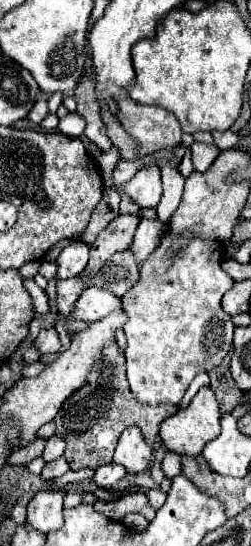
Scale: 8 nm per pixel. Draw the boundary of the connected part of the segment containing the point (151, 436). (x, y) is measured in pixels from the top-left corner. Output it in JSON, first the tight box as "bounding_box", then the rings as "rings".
{"bounding_box":[55,344,177,472],"rings":[[[113,344],[105,348],[105,364],[101,368],[99,386],[97,386],[97,374],[93,372],[93,376],[89,378],[89,384],[85,384],[81,392],[73,394],[71,400],[67,400],[61,406],[61,412],[57,412],[57,420],[55,420],[57,432],[55,434],[67,444],[63,458],[67,460],[71,470],[75,472],[83,468],[97,470],[103,464],[111,464],[117,440],[125,428],[137,426],[145,442],[153,446],[159,436],[159,424],[167,416],[173,416],[175,412],[177,412],[177,406],[169,402],[149,406],[149,404],[141,404],[135,400],[135,396],[129,390],[129,382],[125,378],[125,358],[119,354],[117,344]]]}

